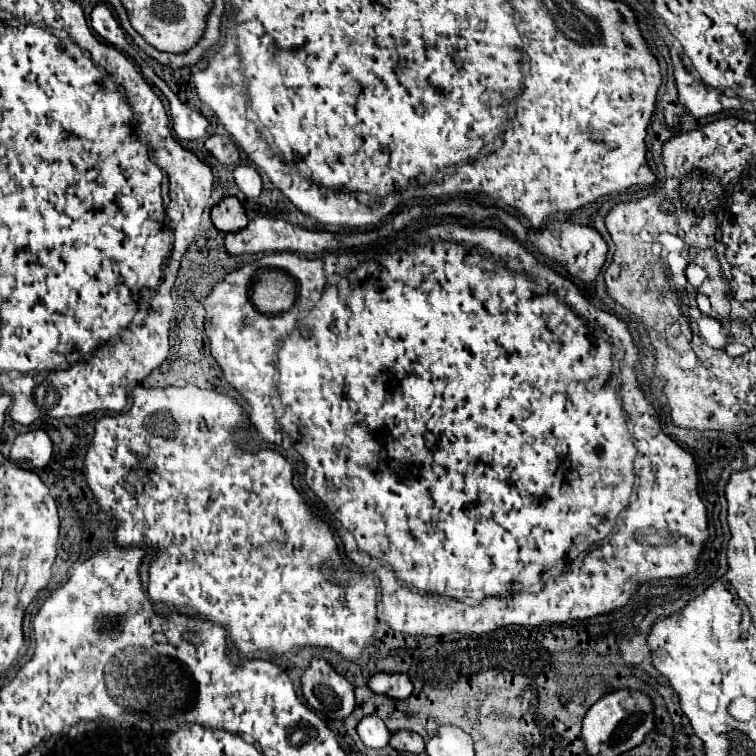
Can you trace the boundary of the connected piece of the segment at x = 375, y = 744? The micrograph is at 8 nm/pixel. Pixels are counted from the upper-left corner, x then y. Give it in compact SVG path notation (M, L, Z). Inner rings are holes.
M369 715L361 719L357 725L357 733L369 749L383 749L385 745L389 745L389 739L391 739L389 729L377 715Z

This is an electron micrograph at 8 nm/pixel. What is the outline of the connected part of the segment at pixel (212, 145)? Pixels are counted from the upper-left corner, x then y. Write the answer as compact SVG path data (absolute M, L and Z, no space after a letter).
M213 135L205 141L205 149L223 165L227 167L237 167L239 165L239 149L237 145L229 139L229 137L223 137L223 135Z

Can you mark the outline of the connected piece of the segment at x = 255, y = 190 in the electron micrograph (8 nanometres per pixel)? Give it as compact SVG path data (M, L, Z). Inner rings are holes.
M239 165L235 169L235 183L245 193L247 199L255 199L261 193L261 177L253 167Z

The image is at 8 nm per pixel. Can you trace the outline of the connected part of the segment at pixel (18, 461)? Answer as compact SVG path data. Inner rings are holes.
M31 431L19 435L11 447L9 459L19 467L43 469L51 461L53 443L45 431Z

